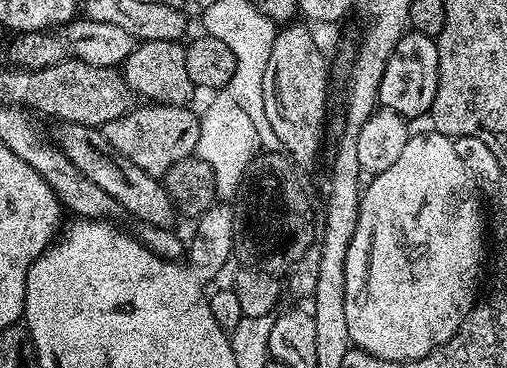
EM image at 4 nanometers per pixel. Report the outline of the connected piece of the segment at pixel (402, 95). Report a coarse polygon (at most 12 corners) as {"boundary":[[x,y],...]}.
{"boundary":[[404,33],[385,63],[379,105],[430,114],[436,38]]}

